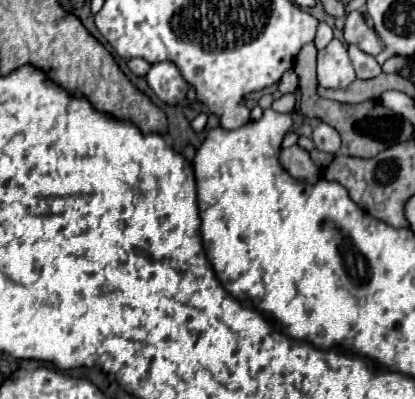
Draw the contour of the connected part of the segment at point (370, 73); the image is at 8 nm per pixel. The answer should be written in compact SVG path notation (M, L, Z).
M356 44L348 46L348 56L350 56L352 64L354 64L354 70L356 70L358 78L368 80L368 78L376 76L376 58L374 56L364 54Z

